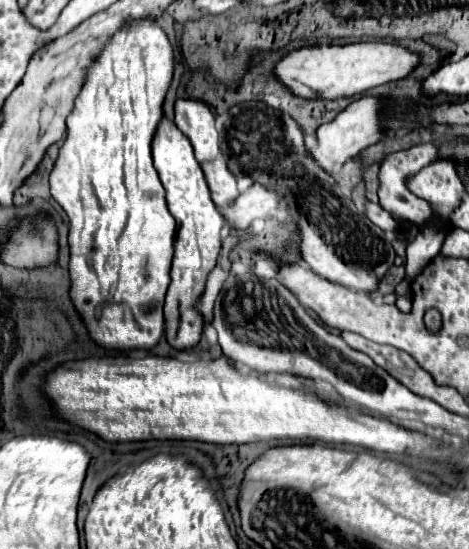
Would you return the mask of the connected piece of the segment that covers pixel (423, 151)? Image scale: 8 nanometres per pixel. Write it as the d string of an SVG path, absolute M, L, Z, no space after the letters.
M433 143L415 145L415 147L411 147L411 149L403 149L403 151L397 151L397 153L389 153L389 155L383 159L381 167L379 167L379 199L381 199L381 207L387 209L389 213L401 217L401 219L407 219L407 221L413 223L413 225L423 225L423 223L427 223L427 219L431 217L431 205L429 205L427 201L415 197L415 195L407 189L405 181L407 181L409 175L417 173L419 169L431 165L431 163L437 161L437 159L439 159L439 151L437 151L437 147L435 147Z

